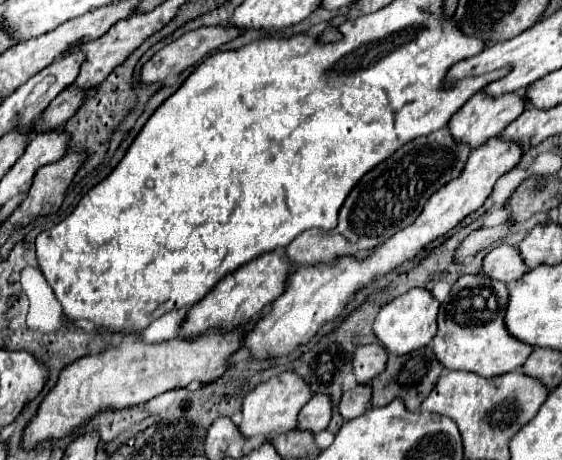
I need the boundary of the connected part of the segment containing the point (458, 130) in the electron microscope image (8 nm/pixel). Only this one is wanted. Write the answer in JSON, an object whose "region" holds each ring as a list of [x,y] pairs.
{"region":[[[476,93],[450,119],[448,127],[458,141],[464,141],[472,149],[476,149],[482,143],[486,143],[490,137],[498,137],[500,131],[504,131],[504,127],[508,127],[508,123],[512,123],[512,119],[516,119],[516,115],[520,115],[520,111],[524,111],[524,107],[526,107],[526,97],[522,93],[506,93],[502,97],[488,97],[486,93]]]}

